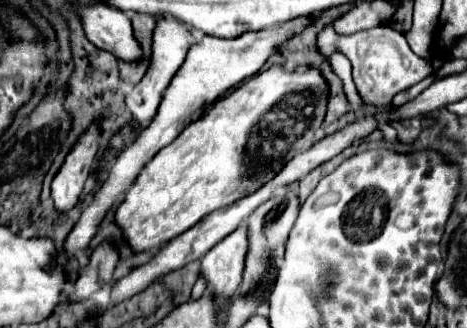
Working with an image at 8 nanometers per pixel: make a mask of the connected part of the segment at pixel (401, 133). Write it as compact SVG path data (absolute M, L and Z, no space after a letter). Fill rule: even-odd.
M393 122L393 124L391 124L391 127L397 130L398 137L401 141L410 144L414 144L417 141L421 132L420 129L416 129L410 126L405 127L400 122Z

